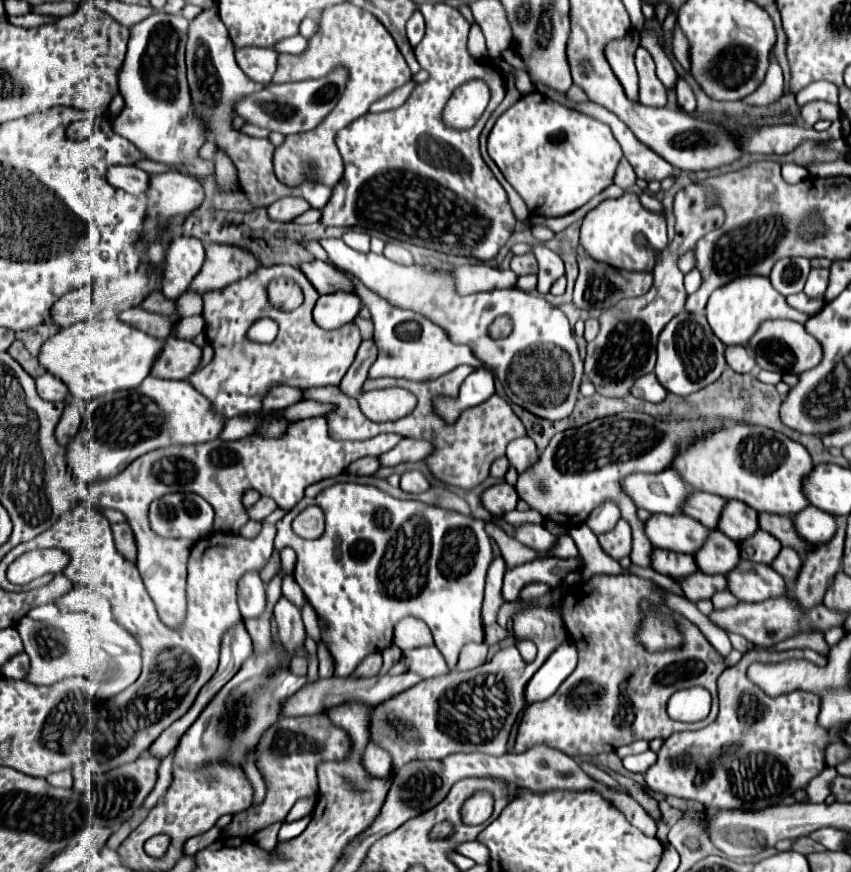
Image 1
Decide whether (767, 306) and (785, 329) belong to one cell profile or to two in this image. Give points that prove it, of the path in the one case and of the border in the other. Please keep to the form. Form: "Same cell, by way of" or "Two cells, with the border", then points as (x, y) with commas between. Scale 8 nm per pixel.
Two cells, with the border (746, 345), (748, 339), (751, 339), (751, 336), (759, 329), (759, 324), (765, 322), (765, 320), (787, 319), (804, 325)

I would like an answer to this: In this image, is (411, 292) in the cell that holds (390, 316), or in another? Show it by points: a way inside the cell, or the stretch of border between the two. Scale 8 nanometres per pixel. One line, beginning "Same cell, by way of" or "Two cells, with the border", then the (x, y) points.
Two cells, with the border (365, 285), (369, 290), (384, 298), (389, 304), (400, 309), (412, 310), (422, 314), (427, 320), (431, 320), (436, 325)

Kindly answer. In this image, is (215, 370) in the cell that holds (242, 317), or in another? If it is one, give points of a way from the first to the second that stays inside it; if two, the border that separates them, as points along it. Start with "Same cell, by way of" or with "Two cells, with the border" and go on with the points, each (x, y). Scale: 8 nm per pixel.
Same cell, by way of (239, 327), (230, 334), (226, 351)

